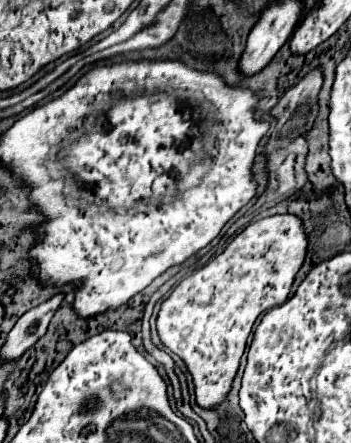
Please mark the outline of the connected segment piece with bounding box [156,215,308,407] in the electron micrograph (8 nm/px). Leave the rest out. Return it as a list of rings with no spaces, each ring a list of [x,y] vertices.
[[[272,215],[252,221],[228,243],[228,247],[220,255],[210,259],[190,277],[182,279],[180,285],[170,293],[170,297],[164,299],[156,319],[160,341],[186,363],[194,379],[196,403],[200,407],[214,407],[224,401],[238,371],[254,321],[260,313],[266,313],[268,309],[278,307],[288,299],[296,271],[306,257],[306,241],[306,233],[296,215]]]

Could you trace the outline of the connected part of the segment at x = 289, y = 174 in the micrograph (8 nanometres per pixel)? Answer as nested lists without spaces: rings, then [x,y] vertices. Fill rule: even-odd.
[[[314,69],[310,71],[302,81],[298,81],[292,89],[288,89],[278,103],[272,107],[270,117],[276,119],[276,125],[272,127],[272,135],[268,143],[264,145],[262,155],[266,157],[266,179],[268,179],[268,191],[276,189],[278,195],[282,195],[280,189],[286,189],[286,197],[296,193],[304,183],[306,183],[306,173],[304,173],[304,157],[306,157],[306,141],[304,133],[312,127],[318,107],[316,107],[316,97],[322,87],[322,71]],[[282,185],[282,187],[280,187]]]

